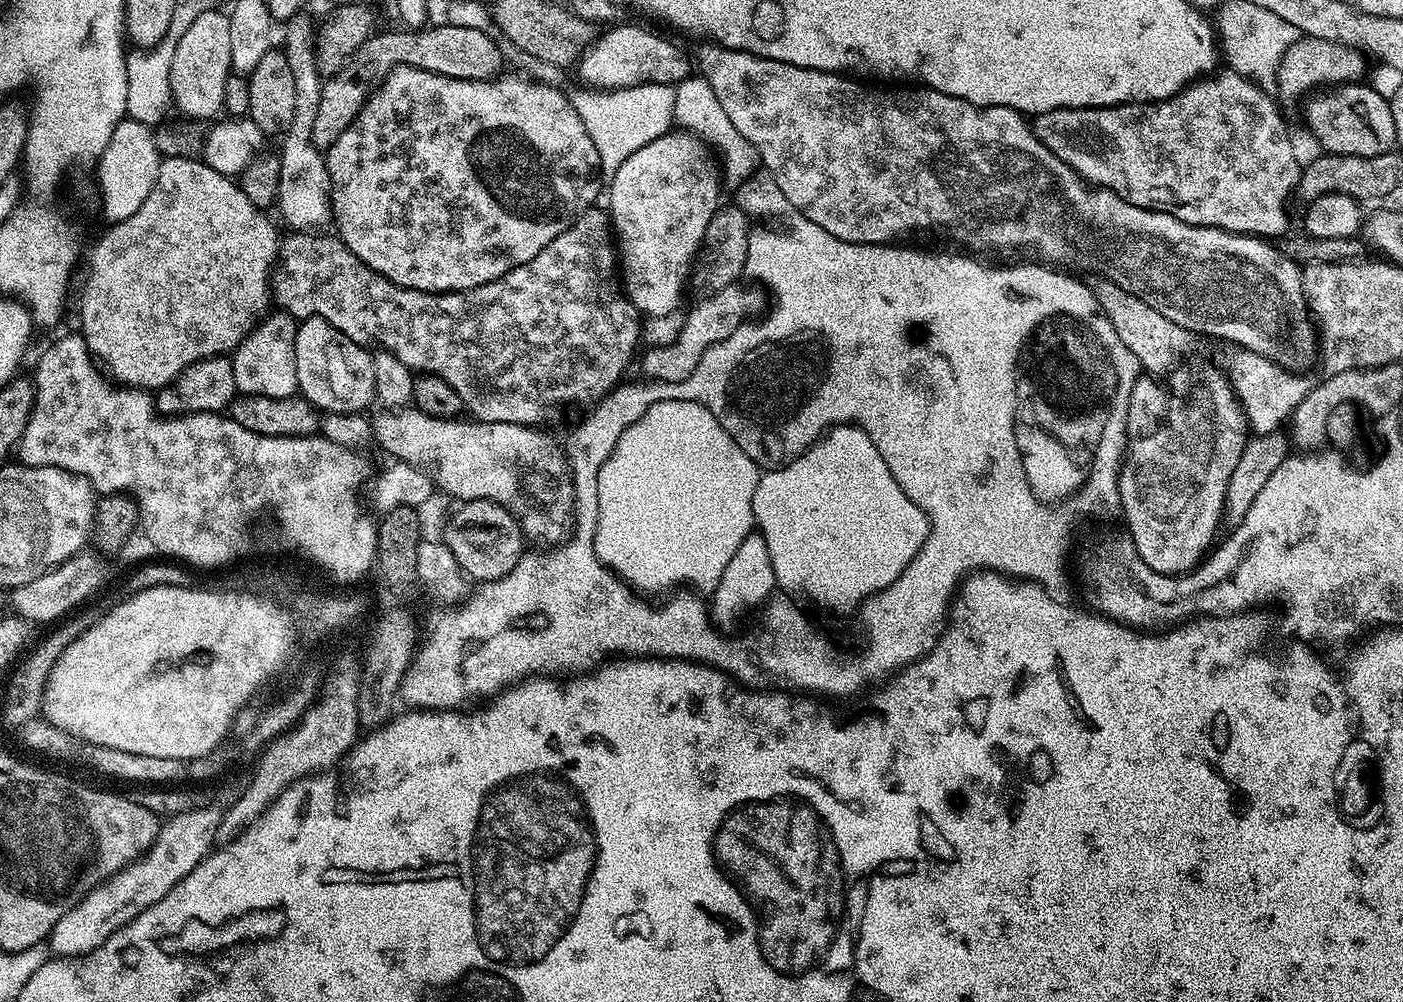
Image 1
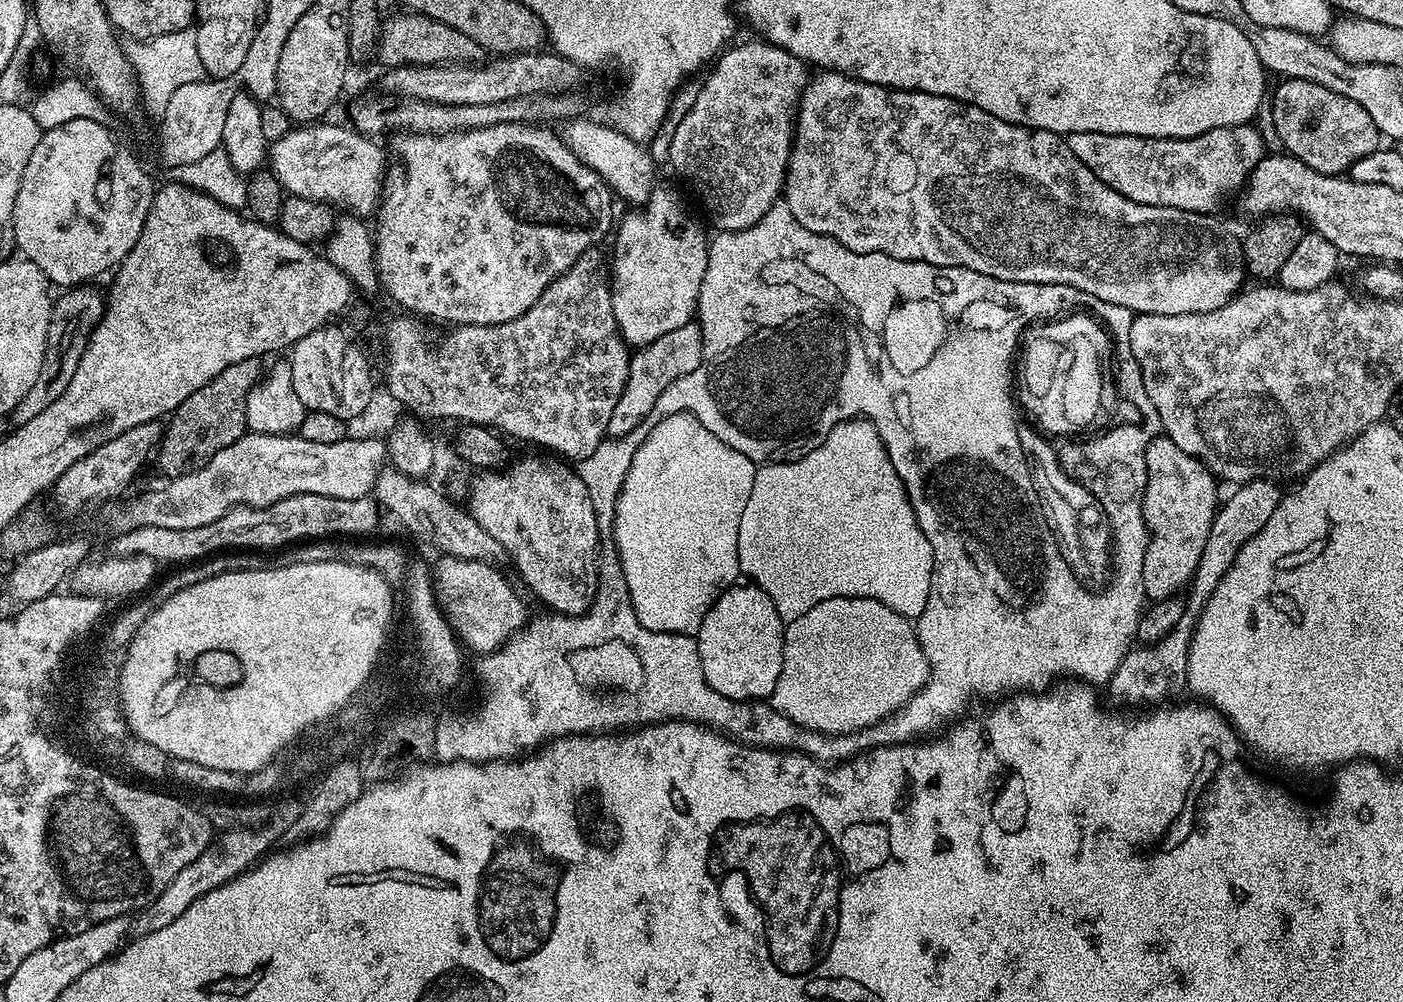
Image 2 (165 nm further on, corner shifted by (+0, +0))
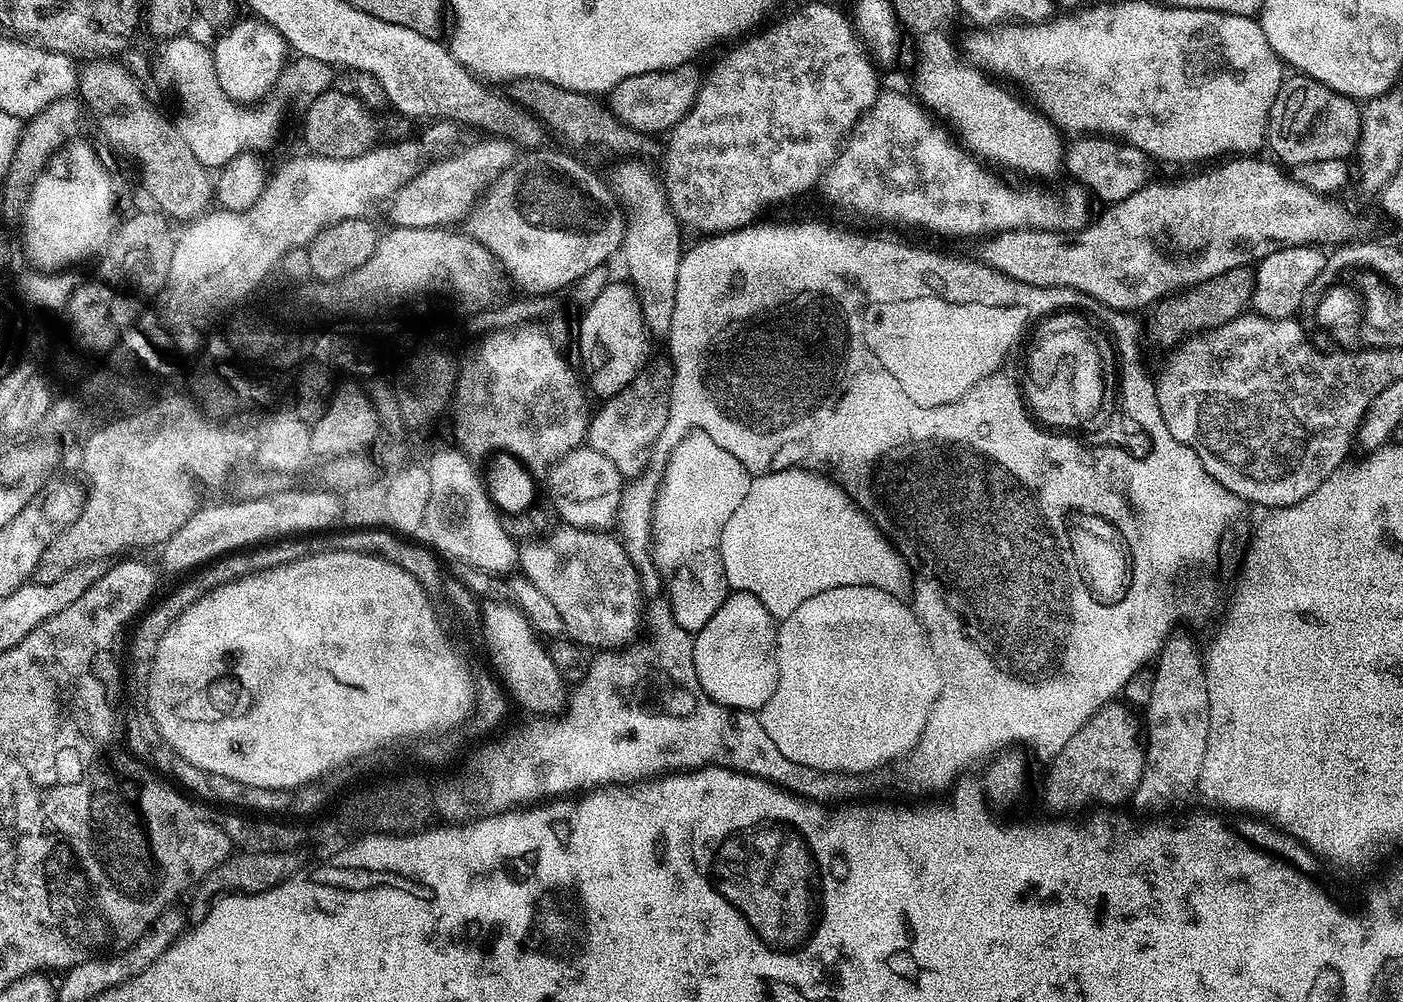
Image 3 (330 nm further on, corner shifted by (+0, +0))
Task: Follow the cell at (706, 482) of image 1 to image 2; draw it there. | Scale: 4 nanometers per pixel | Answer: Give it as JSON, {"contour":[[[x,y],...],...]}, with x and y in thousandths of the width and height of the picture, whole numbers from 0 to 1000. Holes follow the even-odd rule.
{"contour":[[[477,411],[465,427],[465,432],[456,443],[453,452],[450,452],[449,462],[442,485],[441,494],[438,504],[436,517],[436,539],[439,543],[439,551],[442,554],[442,567],[445,570],[445,583],[448,586],[446,598],[452,609],[453,619],[458,623],[472,623],[472,627],[490,627],[490,623],[497,623],[504,610],[505,604],[510,598],[512,592],[521,580],[522,574],[525,574],[525,565],[525,522],[527,519],[527,510],[532,501],[536,482],[537,481],[540,464],[537,463],[532,453],[517,445],[513,435],[510,435],[500,421],[498,421],[491,411]]]}

